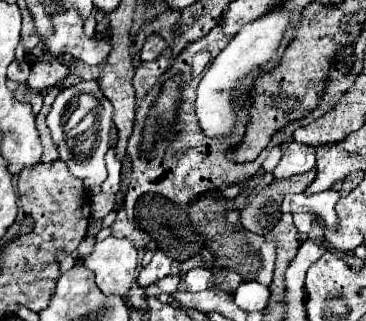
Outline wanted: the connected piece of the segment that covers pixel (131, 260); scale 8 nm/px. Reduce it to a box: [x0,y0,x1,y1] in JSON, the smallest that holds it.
[82,236,138,296]

